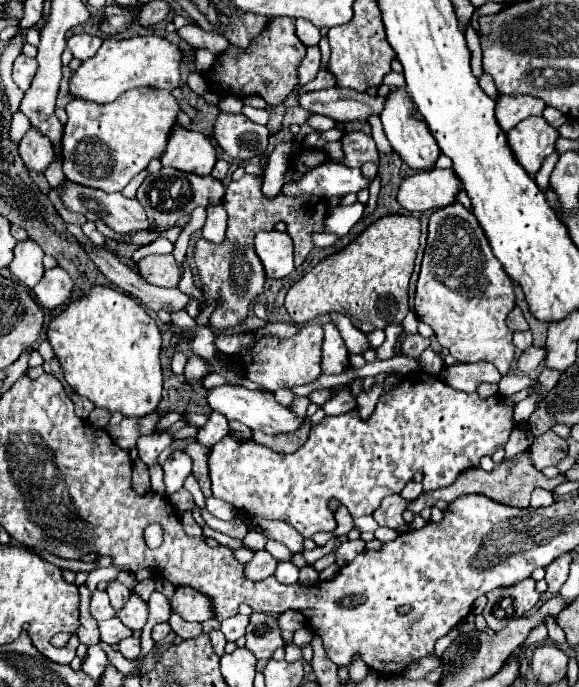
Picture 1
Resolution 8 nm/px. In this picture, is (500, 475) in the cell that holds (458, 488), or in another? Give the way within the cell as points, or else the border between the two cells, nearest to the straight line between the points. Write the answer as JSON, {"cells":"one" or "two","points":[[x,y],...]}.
{"cells":"one","points":[[479,477]]}

